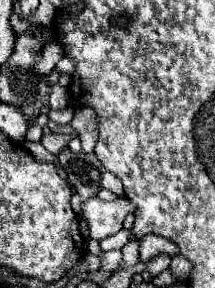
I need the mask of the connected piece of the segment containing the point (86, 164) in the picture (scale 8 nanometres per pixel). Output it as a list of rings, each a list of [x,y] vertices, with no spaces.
[[[63,148],[59,154],[59,166],[67,172],[69,184],[75,188],[79,198],[85,202],[93,198],[101,188],[111,190],[115,196],[123,196],[123,186],[119,178],[109,174],[101,162],[95,158],[95,154],[73,154],[69,148]]]

